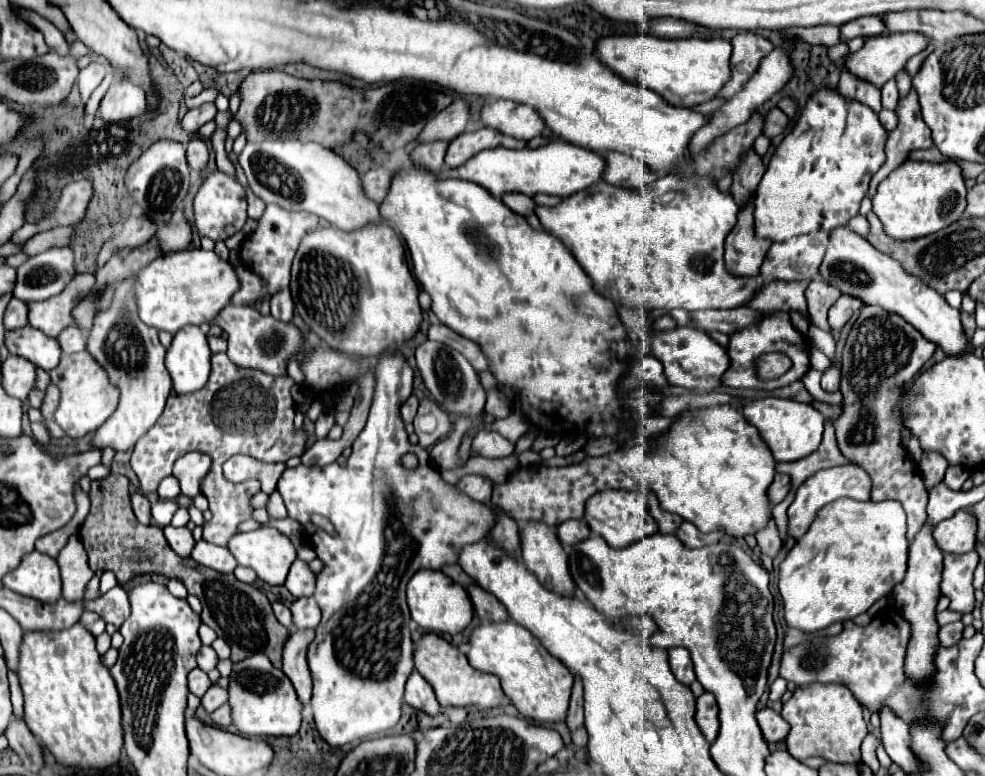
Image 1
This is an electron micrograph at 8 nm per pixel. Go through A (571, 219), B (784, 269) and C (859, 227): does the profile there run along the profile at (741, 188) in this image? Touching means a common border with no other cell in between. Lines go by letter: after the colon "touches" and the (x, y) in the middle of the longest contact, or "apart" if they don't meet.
A: touches (735, 200)
B: apart
C: apart

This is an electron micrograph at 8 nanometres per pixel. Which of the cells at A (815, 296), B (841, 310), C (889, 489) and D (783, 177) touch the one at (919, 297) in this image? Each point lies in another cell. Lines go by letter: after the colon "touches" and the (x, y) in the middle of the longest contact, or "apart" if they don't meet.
A: touches (830, 284)
B: touches (854, 296)
C: touches (906, 321)
D: touches (838, 227)

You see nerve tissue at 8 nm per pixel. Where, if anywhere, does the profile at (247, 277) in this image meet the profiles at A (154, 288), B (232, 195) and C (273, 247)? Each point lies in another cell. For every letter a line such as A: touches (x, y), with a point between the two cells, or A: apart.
A: touches (239, 281)
B: apart
C: touches (256, 274)

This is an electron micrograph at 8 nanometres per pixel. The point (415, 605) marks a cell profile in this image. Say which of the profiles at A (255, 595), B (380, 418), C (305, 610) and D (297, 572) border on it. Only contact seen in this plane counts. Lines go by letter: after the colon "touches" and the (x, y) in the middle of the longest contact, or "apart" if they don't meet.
A: apart
B: touches (408, 583)
C: apart
D: apart

